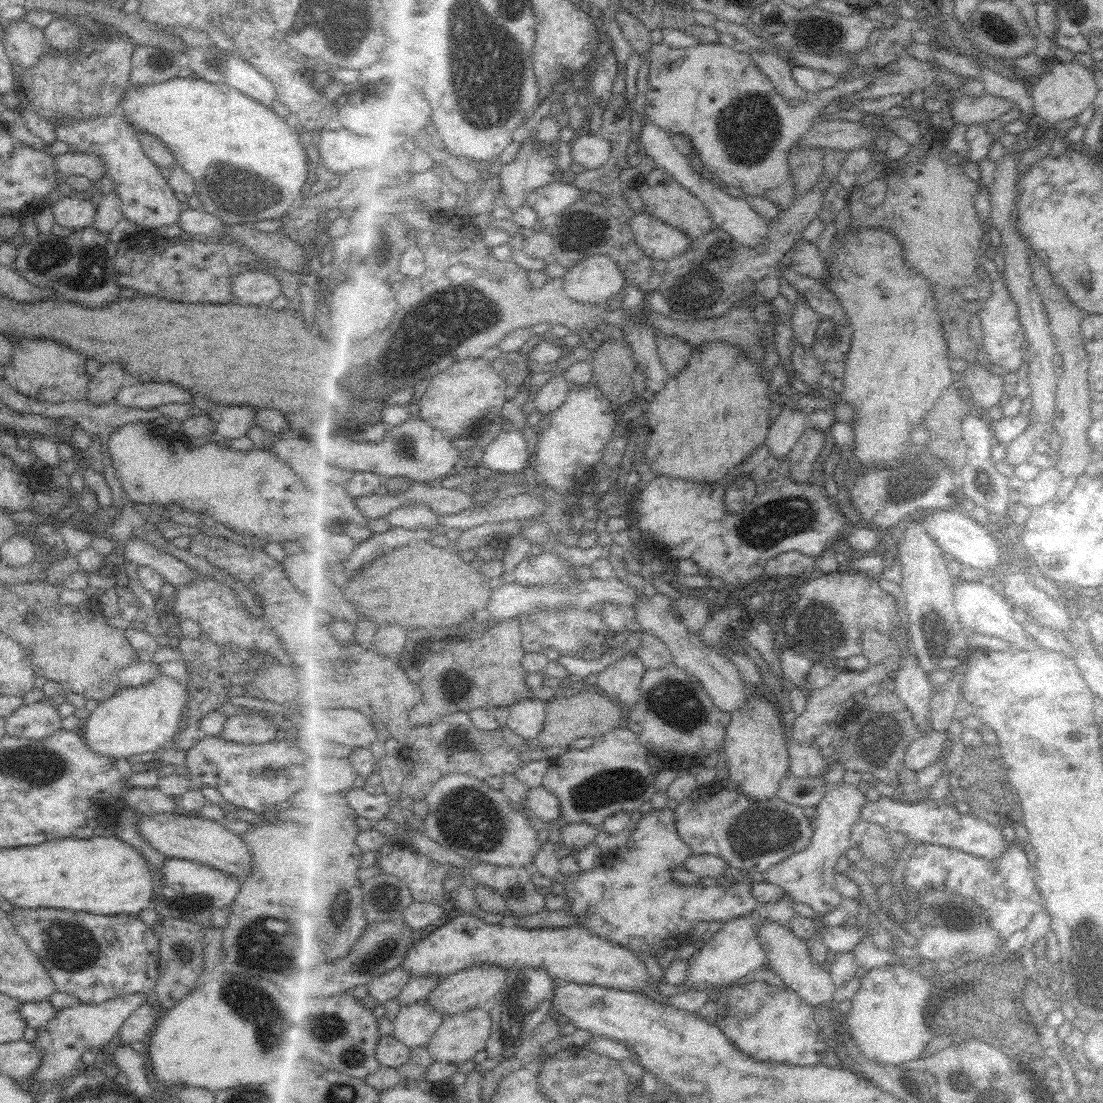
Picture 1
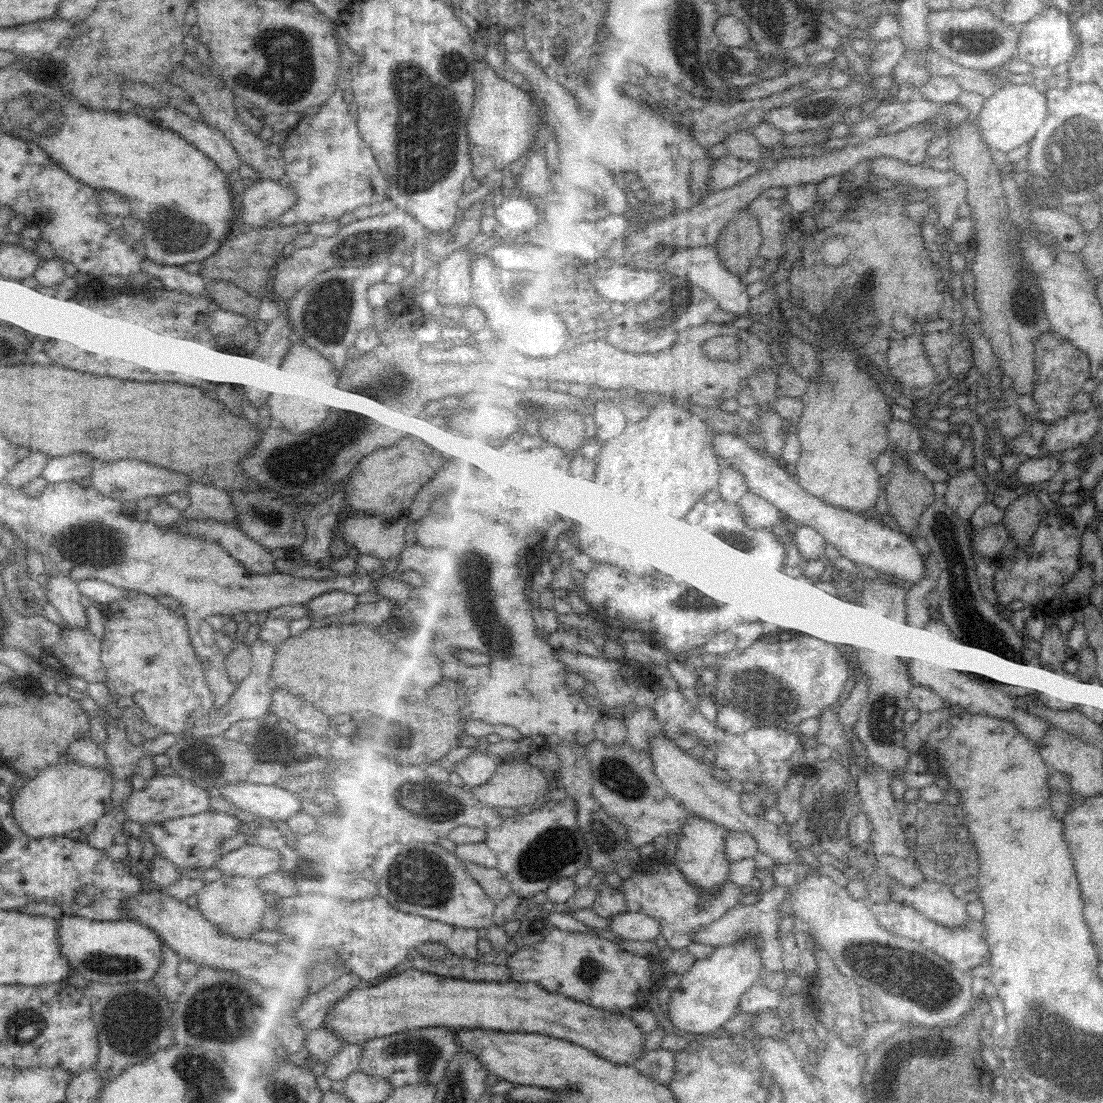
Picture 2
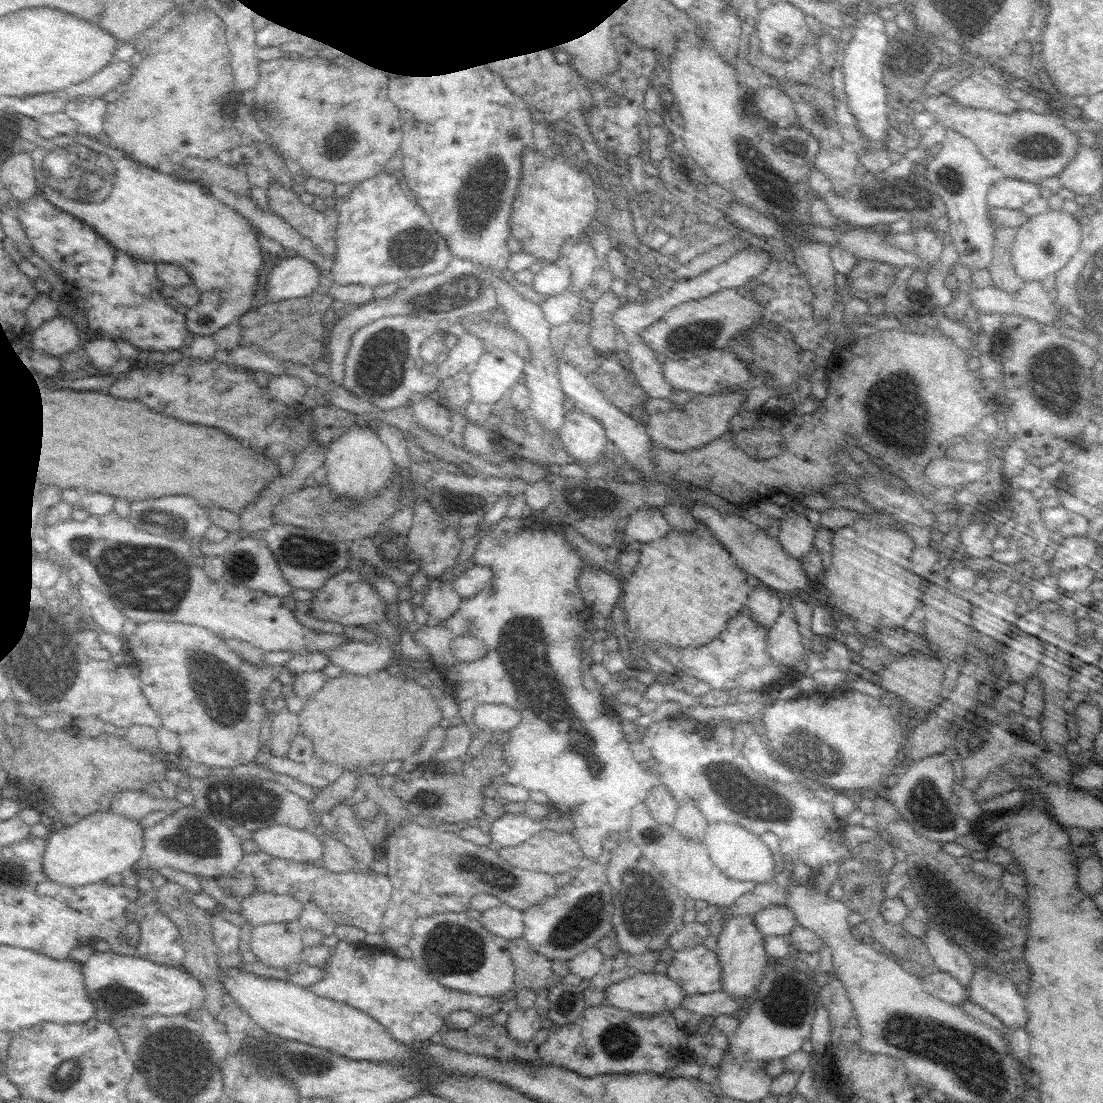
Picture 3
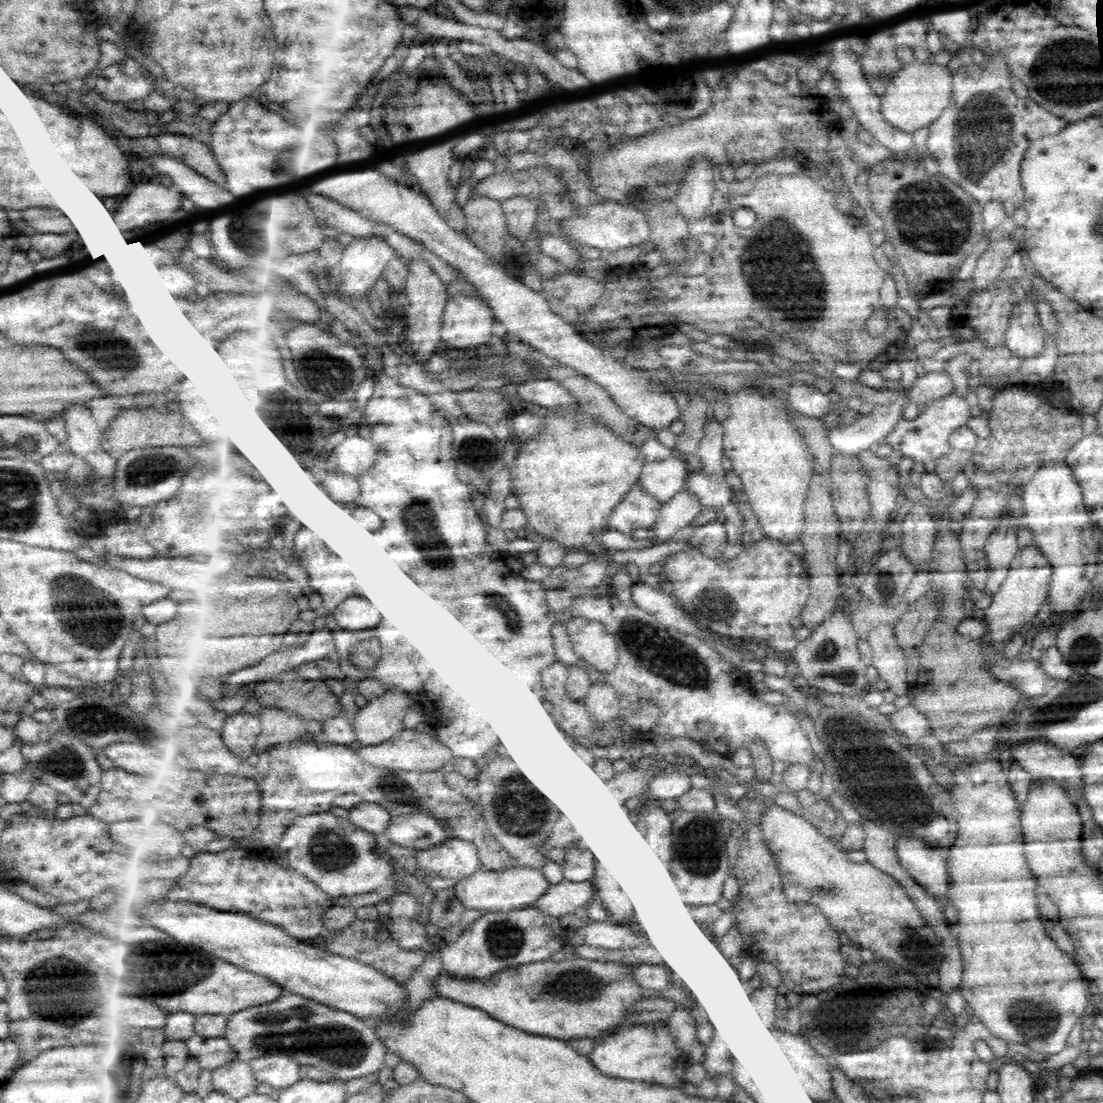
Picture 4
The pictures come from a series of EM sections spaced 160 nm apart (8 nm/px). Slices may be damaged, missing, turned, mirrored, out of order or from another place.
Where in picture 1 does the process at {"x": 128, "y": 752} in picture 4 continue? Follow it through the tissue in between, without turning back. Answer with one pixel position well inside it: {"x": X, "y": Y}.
{"x": 344, "y": 727}

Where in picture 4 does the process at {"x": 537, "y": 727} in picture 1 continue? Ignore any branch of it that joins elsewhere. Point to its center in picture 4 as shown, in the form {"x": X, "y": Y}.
{"x": 379, "y": 721}

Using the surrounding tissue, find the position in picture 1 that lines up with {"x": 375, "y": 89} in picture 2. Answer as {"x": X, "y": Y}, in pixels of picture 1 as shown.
{"x": 435, "y": 33}

